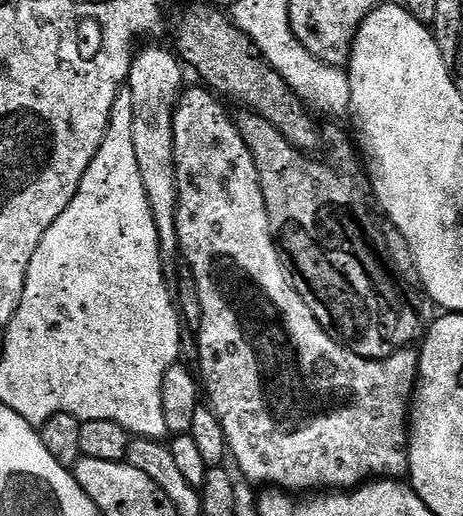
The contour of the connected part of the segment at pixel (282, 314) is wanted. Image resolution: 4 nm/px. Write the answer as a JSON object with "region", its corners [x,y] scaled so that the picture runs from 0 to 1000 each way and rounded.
{"region":[[[406,165],[395,180],[387,186],[387,200],[378,205],[378,223],[374,225],[374,287],[378,289],[378,331],[387,343],[387,393],[382,395],[382,457],[387,459],[387,488],[393,506],[404,506],[402,521],[425,543],[425,566],[434,566],[434,605],[438,618],[434,620],[434,636],[425,643],[430,655],[430,709],[438,715],[434,723],[434,748],[443,758],[443,771],[456,777],[451,787],[454,800],[467,802],[473,820],[482,831],[482,847],[490,853],[497,886],[508,888],[508,895],[516,901],[516,911],[542,934],[570,934],[566,940],[577,946],[600,946],[613,953],[646,953],[637,950],[663,950],[654,953],[756,953],[803,930],[862,930],[881,917],[879,909],[879,866],[883,862],[883,797],[892,777],[896,760],[896,744],[905,738],[905,678],[881,674],[877,678],[860,678],[849,690],[838,694],[782,694],[771,690],[749,672],[724,661],[708,647],[706,640],[685,620],[685,612],[676,612],[676,605],[667,605],[667,589],[659,589],[659,581],[650,581],[650,574],[641,566],[641,558],[629,541],[629,527],[620,519],[618,508],[611,504],[603,479],[594,475],[594,455],[585,452],[585,428],[581,426],[581,411],[572,403],[572,380],[564,372],[564,357],[559,355],[559,335],[555,333],[555,318],[546,310],[546,302],[538,295],[538,287],[529,279],[529,271],[521,264],[510,231],[490,223],[490,213],[479,205],[475,184],[458,178],[445,165],[430,167]]]}

